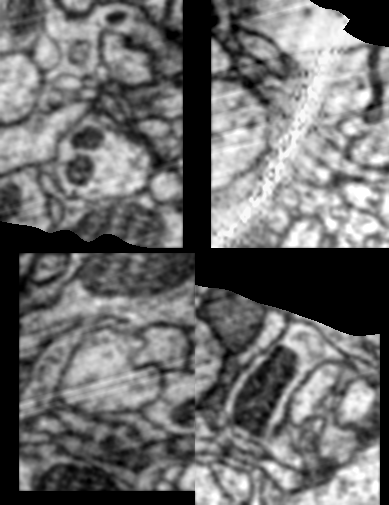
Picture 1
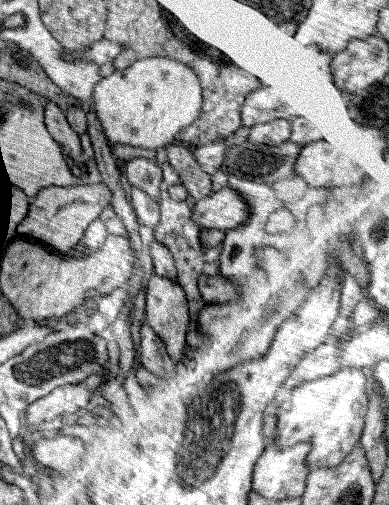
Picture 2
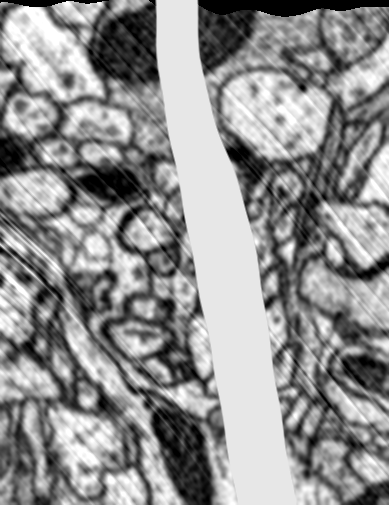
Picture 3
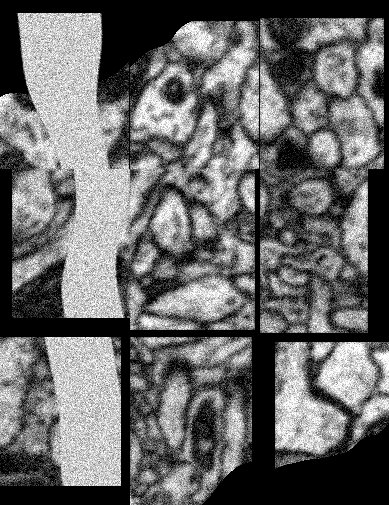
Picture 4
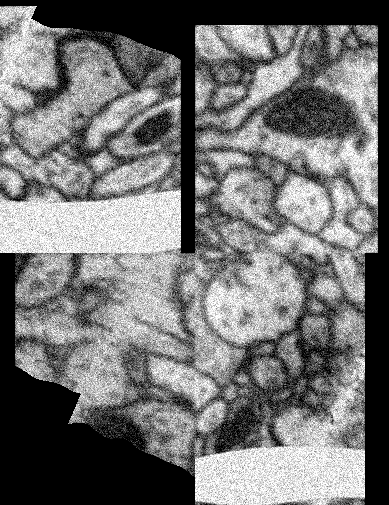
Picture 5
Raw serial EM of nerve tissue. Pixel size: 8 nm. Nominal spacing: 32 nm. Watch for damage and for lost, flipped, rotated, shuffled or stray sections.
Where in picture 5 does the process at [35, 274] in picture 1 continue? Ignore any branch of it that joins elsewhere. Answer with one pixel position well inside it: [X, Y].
[224, 96]

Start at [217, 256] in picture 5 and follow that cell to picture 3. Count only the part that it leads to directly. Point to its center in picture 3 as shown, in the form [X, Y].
[317, 60]

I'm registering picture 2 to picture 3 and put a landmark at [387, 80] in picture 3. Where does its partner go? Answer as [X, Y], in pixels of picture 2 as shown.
[45, 71]

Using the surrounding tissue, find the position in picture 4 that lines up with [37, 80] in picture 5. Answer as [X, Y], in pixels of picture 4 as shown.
[325, 373]

